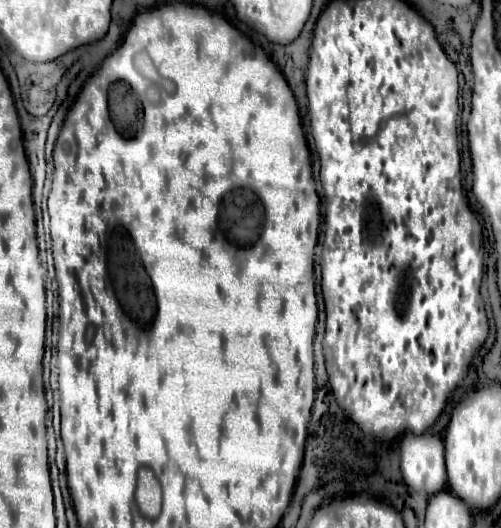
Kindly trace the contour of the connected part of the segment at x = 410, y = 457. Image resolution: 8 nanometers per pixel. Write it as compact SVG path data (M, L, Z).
M410 434L400 440L402 476L406 484L428 496L446 488L444 442L436 434Z

